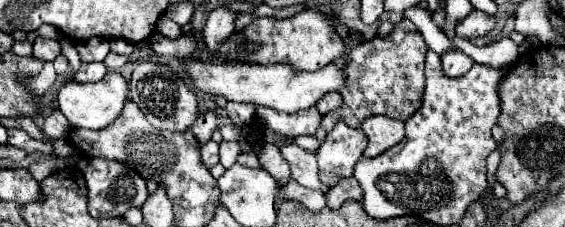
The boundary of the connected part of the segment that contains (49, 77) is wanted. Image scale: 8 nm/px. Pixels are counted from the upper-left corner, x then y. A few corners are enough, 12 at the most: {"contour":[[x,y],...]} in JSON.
{"contour":[[45,63],[43,71],[27,81],[37,97],[47,93],[57,75],[53,63]]}

